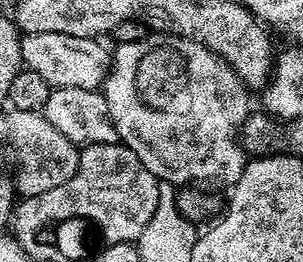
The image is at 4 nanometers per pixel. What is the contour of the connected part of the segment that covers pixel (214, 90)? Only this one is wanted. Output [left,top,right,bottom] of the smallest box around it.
[102,33,250,185]

